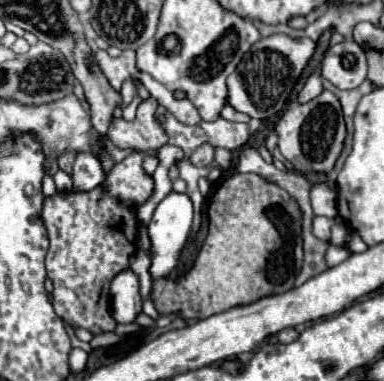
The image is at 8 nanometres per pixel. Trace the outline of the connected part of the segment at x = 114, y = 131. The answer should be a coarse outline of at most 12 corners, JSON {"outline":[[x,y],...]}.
{"outline":[[143,101],[135,121],[109,125],[119,149],[159,149],[167,135],[155,121],[159,103]]}

